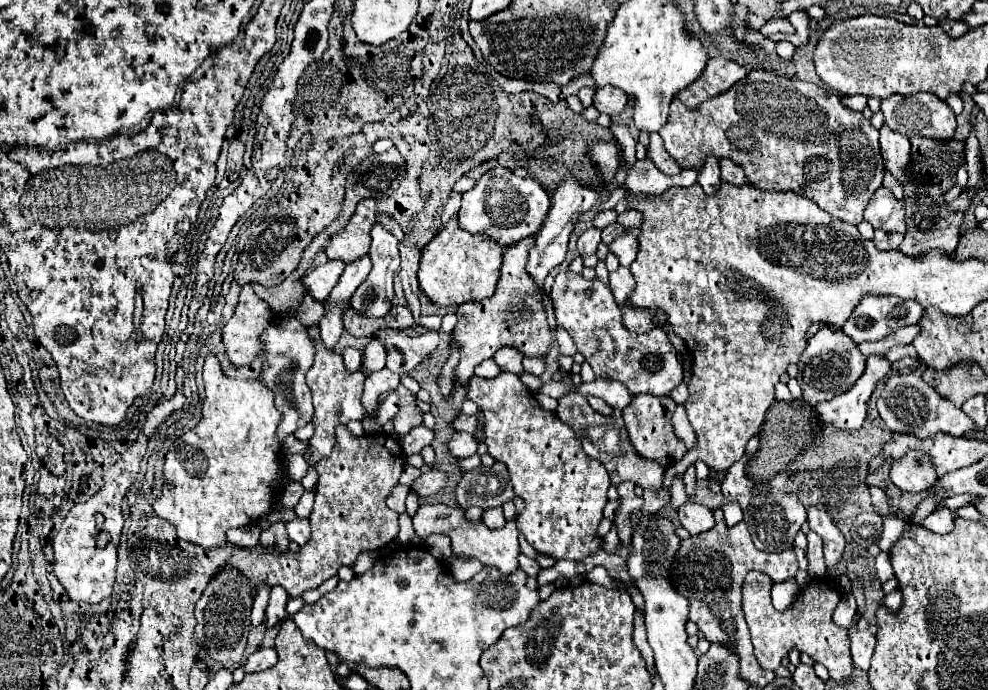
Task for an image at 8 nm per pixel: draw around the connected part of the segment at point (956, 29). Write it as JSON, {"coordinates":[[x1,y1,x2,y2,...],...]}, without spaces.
{"coordinates":[[943,19,943,21,939,21,939,25,941,25,943,31,947,31,947,35,951,35,951,37,961,37,961,35,965,35,965,33,971,29,965,21,949,21,949,19]]}

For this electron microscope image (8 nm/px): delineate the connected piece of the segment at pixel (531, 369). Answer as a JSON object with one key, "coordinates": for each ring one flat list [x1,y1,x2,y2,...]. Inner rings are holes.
{"coordinates":[[525,357,523,359,523,365,525,365,525,371,527,373,533,373,533,375,541,375,543,369,545,369,545,361,541,357,535,357,535,359]]}

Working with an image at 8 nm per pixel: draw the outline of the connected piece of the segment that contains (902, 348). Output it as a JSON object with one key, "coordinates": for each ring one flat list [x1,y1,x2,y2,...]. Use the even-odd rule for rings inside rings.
{"coordinates":[[909,343,909,345,897,345,897,347,893,347,893,349,889,349,887,351,887,359,893,363,893,361,899,361,899,359,903,359,905,355,913,355,913,357,917,357,917,353,915,353,915,347]]}

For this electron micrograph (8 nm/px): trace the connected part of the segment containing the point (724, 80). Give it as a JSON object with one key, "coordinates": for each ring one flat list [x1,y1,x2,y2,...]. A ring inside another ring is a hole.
{"coordinates":[[723,55,713,57,701,77,691,83,687,89,683,89,677,99,683,101,689,109,695,109,699,103,725,93,729,87,733,87,737,81,741,81,747,75,747,69,731,59,725,59]]}

